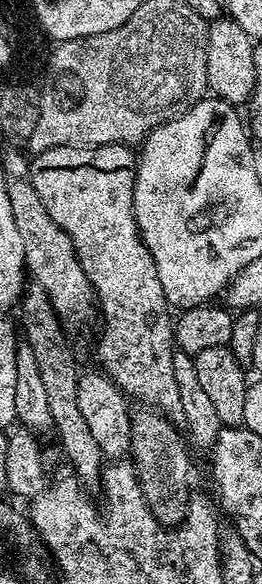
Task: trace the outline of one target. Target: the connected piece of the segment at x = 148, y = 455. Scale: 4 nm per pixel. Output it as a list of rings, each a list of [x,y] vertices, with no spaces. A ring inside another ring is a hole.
[[[154,410],[136,411],[131,418],[130,459],[139,476],[141,494],[149,510],[161,523],[178,526],[187,516],[187,505],[192,499],[191,458],[187,454],[188,443],[174,423]],[[183,440],[184,442],[183,442]]]

